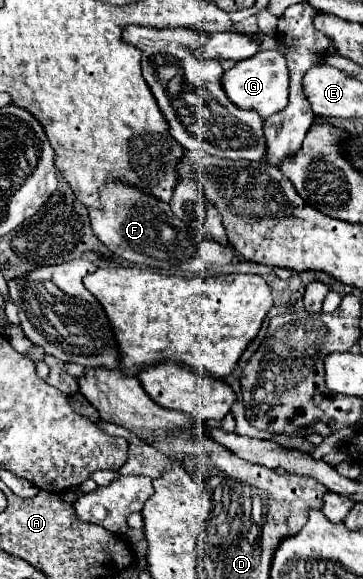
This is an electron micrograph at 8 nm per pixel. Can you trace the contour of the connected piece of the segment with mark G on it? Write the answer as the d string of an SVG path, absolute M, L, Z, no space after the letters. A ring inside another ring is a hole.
M258 51L250 59L238 61L232 69L222 75L222 87L228 99L240 107L256 111L262 119L282 111L288 103L288 67L286 59L278 51Z

